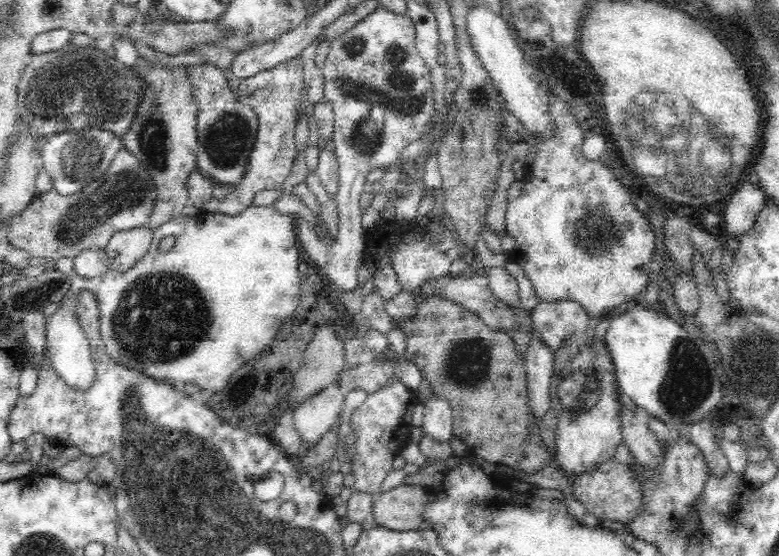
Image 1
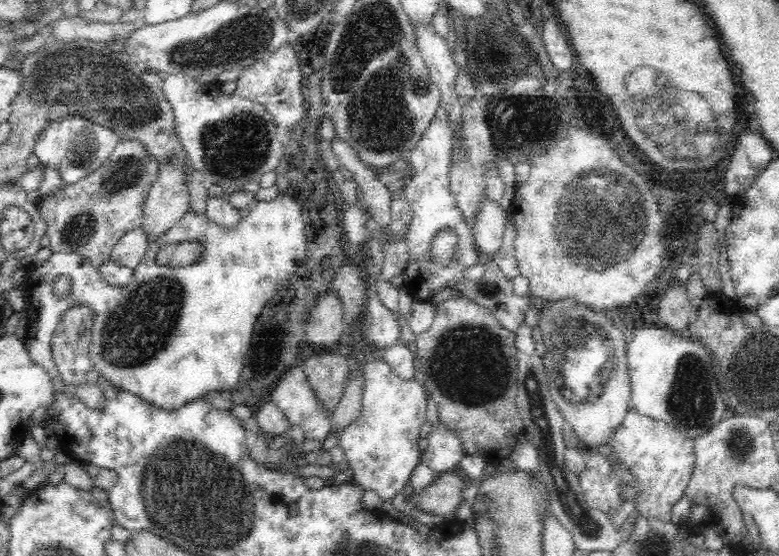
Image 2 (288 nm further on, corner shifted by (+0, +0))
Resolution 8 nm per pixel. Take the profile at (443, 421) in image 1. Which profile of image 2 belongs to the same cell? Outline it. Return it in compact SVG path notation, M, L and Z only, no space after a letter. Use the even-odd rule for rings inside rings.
M438 422L436 426L432 426L428 442L428 450L424 452L420 462L426 464L434 474L458 472L458 466L466 456L466 450L454 428L448 428L442 422Z

